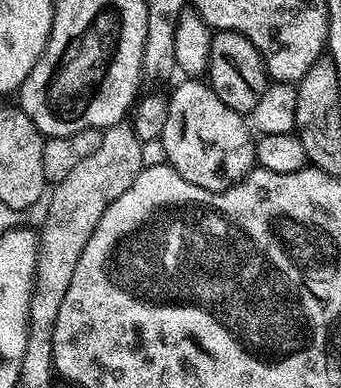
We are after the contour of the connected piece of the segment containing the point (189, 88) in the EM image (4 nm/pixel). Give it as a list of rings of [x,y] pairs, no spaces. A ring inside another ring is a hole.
[[[184,80],[176,91],[171,91],[168,103],[170,113],[166,116],[166,128],[162,145],[167,165],[173,166],[182,176],[182,180],[190,180],[190,184],[198,184],[198,188],[207,190],[229,190],[231,186],[241,182],[256,166],[256,144],[253,131],[246,121],[245,115],[234,112],[218,100],[212,87],[200,80]]]

